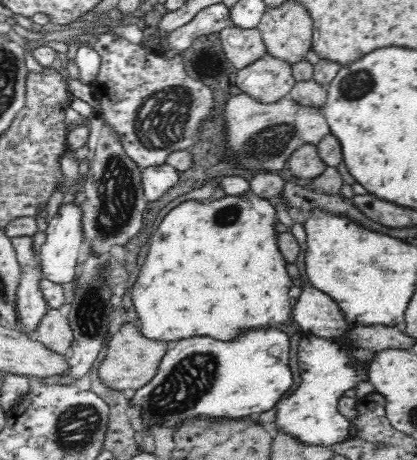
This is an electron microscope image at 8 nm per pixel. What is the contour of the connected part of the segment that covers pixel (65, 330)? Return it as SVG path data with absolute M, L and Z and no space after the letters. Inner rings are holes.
M51 308L44 315L38 326L38 337L48 350L64 357L68 347L71 347L73 333L68 320L62 315L62 309Z

